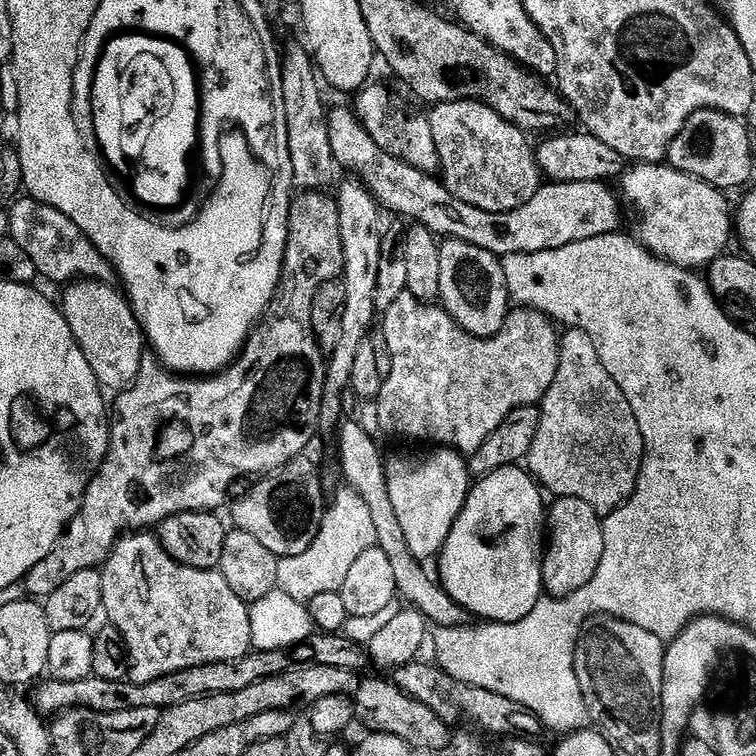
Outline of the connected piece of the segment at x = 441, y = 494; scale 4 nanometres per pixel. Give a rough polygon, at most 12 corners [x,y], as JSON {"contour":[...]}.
{"contour":[[455,448],[388,456],[388,489],[413,554],[439,554],[468,501]]}

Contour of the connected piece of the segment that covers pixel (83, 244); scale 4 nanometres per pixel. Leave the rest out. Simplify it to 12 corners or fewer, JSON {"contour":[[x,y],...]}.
{"contour":[[23,199],[10,236],[41,277],[108,282],[107,255],[62,210]]}

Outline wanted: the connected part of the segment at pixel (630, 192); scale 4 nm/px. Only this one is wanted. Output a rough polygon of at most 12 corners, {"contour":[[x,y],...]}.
{"contour":[[670,164],[627,169],[621,193],[649,252],[702,270],[729,251],[721,189]]}

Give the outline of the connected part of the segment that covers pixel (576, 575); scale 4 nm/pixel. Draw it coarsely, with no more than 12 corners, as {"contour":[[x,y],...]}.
{"contour":[[582,498],[551,505],[544,587],[569,596],[604,557],[601,513]]}

